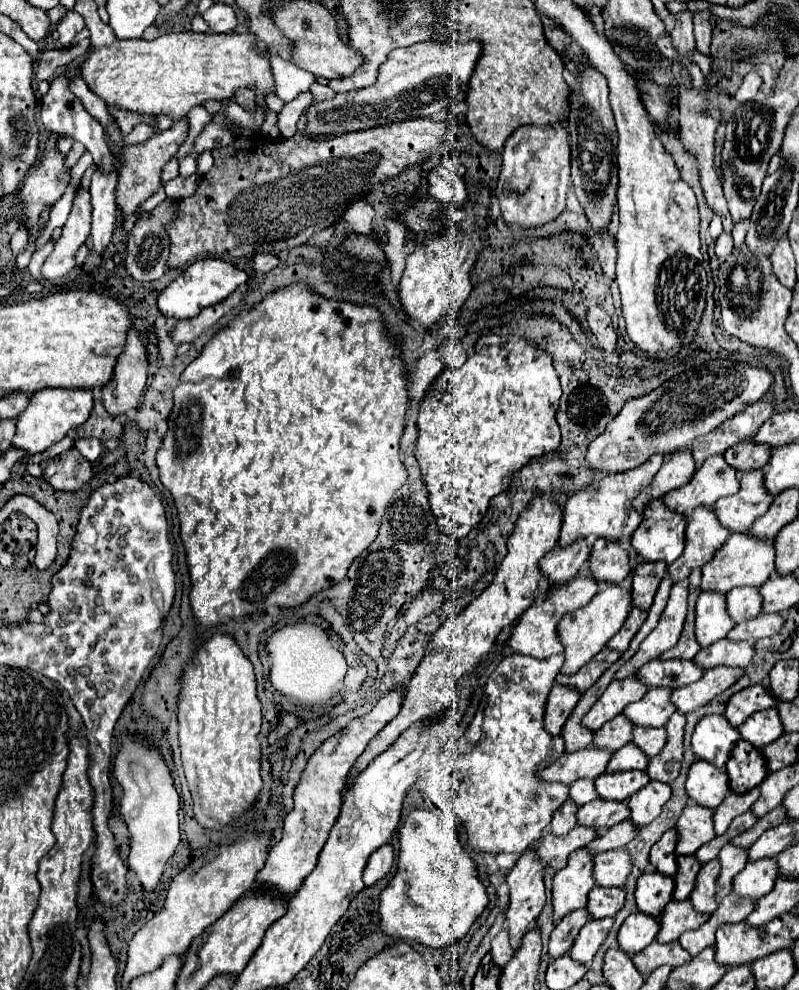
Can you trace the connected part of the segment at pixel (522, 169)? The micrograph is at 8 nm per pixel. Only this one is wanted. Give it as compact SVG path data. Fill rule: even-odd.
M560 123L554 127L518 127L506 139L502 159L502 171L494 189L502 219L522 229L534 229L554 221L566 207L566 191L570 185L568 131Z

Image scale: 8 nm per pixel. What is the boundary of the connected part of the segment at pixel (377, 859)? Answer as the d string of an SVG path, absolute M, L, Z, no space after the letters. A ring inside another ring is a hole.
M386 843L380 849L376 849L376 853L372 853L372 857L368 859L368 865L364 869L364 885L370 887L374 885L378 879L386 877L392 869L392 845Z

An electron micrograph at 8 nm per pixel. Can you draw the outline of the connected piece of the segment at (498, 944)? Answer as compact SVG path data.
M502 929L494 939L492 939L492 949L490 949L490 953L492 953L492 961L500 967L500 969L504 969L504 965L510 961L510 957L512 957L512 949L510 949L510 943L508 943L508 933L506 933L506 929Z

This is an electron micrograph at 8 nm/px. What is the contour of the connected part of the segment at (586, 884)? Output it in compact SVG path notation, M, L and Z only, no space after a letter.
M578 849L568 857L568 865L556 871L552 879L554 921L558 923L564 915L586 907L586 899L592 887L592 855L584 849Z

